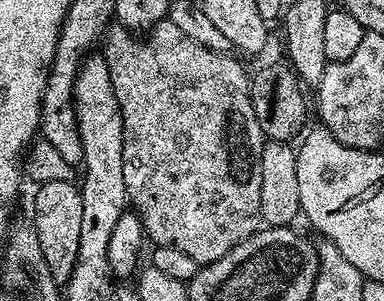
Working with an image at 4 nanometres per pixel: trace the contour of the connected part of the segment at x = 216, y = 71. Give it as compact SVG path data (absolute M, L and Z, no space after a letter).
M162 20L150 30L144 41L138 41L132 30L127 27L111 27L105 34L105 44L102 46L102 56L107 58L109 75L111 76L111 92L117 95L117 103L123 116L123 170L125 171L125 187L127 200L143 220L143 227L148 238L152 237L155 245L177 247L177 251L185 251L185 255L193 255L193 259L205 266L210 261L221 259L237 243L252 237L260 228L261 218L261 151L265 144L261 123L253 113L254 105L251 98L251 77L243 70L238 56L231 57L230 52L218 53L209 47L203 47L178 27L173 27L169 20Z

